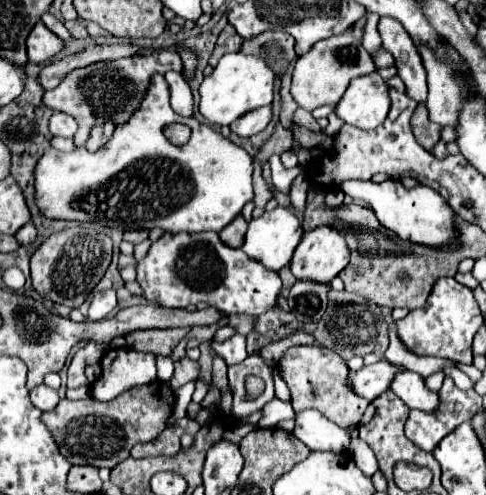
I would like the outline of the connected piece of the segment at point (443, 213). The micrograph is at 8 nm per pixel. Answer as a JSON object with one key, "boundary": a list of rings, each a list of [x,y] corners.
{"boundary":[[[348,180],[341,184],[340,189],[345,195],[353,198],[356,196],[366,201],[370,209],[374,209],[380,225],[390,229],[404,241],[412,241],[438,251],[456,251],[460,247],[460,233],[454,221],[456,213],[452,211],[452,207],[448,207],[446,199],[428,185],[418,183],[416,187],[406,189],[400,181],[372,183],[372,181]]]}

